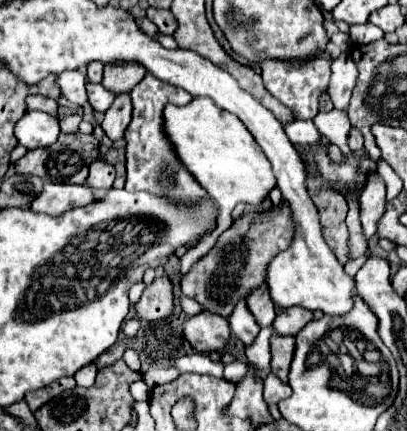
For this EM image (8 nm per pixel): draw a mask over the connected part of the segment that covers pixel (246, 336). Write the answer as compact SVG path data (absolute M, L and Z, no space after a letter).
M241 299L241 301L237 303L237 307L233 309L233 315L229 317L229 323L231 323L233 335L235 335L245 347L249 347L249 345L255 341L255 337L257 337L257 333L259 333L259 327L257 327L257 323L255 323L253 315L249 313L249 309L247 309L247 305L245 305L243 299Z

